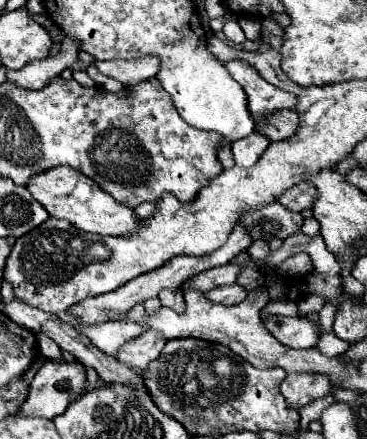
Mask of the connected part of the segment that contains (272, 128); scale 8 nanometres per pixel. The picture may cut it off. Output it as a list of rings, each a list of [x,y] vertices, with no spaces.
[[[283,109],[275,113],[275,117],[271,117],[271,121],[267,121],[267,125],[263,125],[259,133],[267,135],[271,141],[283,141],[283,139],[289,139],[297,131],[297,127],[299,127],[297,113]]]

